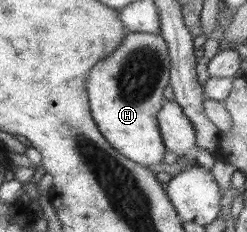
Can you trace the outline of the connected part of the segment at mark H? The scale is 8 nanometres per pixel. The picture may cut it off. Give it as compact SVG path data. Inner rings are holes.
M127 33L120 46L107 54L103 60L95 62L85 78L85 91L87 91L90 116L95 122L103 138L121 156L141 166L161 163L165 154L165 145L161 141L161 133L157 128L157 112L161 109L163 89L169 82L171 58L167 52L167 44L157 34Z

